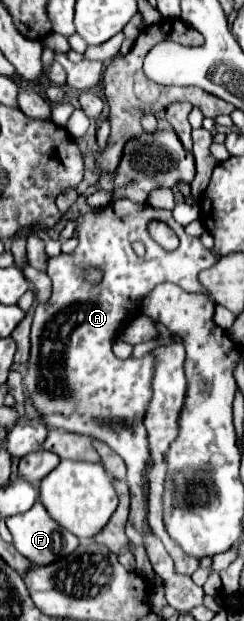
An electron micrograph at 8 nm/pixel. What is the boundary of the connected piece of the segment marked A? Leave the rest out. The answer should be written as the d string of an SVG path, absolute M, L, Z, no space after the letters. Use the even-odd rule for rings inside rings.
M114 200L106 206L92 208L90 212L82 214L76 220L76 236L78 236L78 246L76 250L66 256L60 254L58 258L48 260L48 276L52 280L52 296L46 304L36 306L34 310L34 322L32 322L32 350L30 350L30 360L28 360L28 370L24 374L24 386L28 392L28 398L34 402L38 412L42 414L42 420L48 428L62 428L66 432L76 432L84 434L90 438L98 438L106 442L116 454L122 456L122 460L128 466L128 486L132 494L132 508L130 508L130 518L134 526L140 532L150 530L146 522L146 508L142 504L142 472L146 468L146 462L150 458L150 448L148 448L148 436L146 428L142 424L148 402L150 402L150 380L152 380L152 370L154 370L154 358L148 354L144 358L128 358L120 360L112 352L112 342L120 334L120 330L140 314L140 300L156 286L162 282L174 282L186 292L198 292L206 294L206 290L198 282L198 272L204 268L210 268L216 262L216 254L200 244L198 238L188 236L184 228L172 218L170 210L164 208L154 208L150 204L134 204L132 200ZM150 220L162 220L174 228L176 236L180 238L180 246L172 252L166 252L162 246L158 246L150 236L148 236L148 222ZM140 240L146 246L146 254L138 256L132 248L132 242ZM86 266L98 266L102 268L104 276L102 282L92 286L82 280L80 270Z

